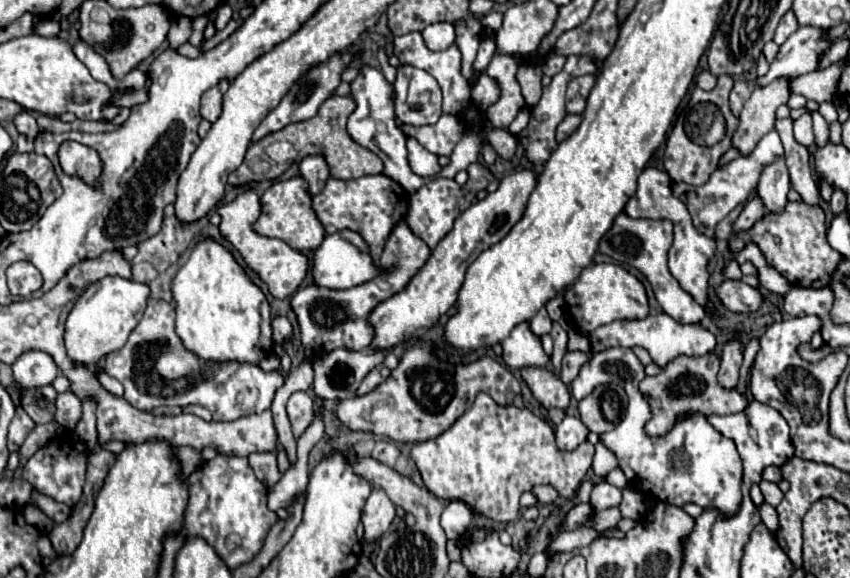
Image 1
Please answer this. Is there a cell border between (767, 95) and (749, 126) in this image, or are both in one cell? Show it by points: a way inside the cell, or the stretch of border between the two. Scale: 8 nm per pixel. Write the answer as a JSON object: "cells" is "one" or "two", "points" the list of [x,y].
{"cells":"one","points":[[758,109]]}

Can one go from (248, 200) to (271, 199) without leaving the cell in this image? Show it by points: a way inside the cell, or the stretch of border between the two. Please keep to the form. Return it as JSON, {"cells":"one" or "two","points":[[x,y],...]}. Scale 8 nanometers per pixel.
{"cells":"two","points":[[260,197],[260,215],[252,228],[262,236],[283,240],[290,248],[303,253]]}

